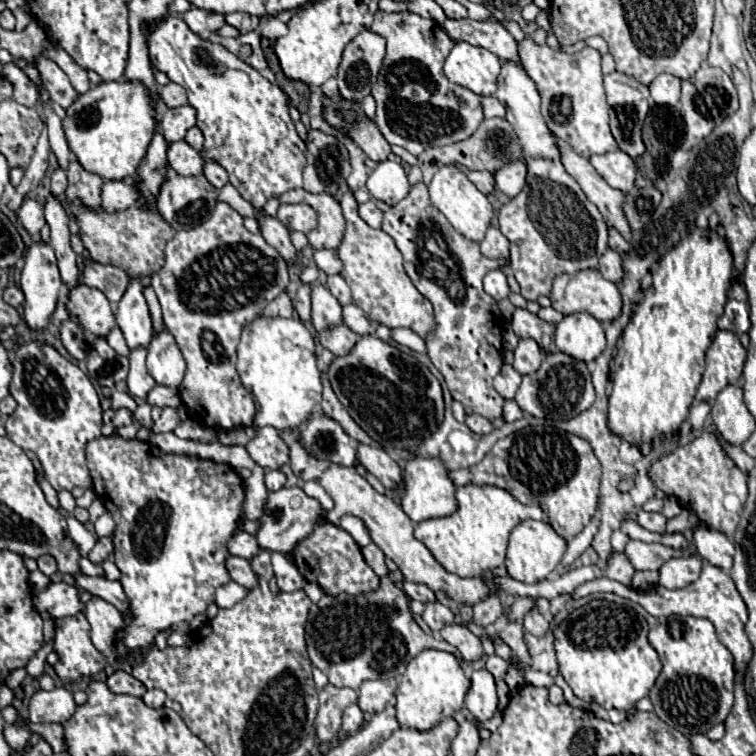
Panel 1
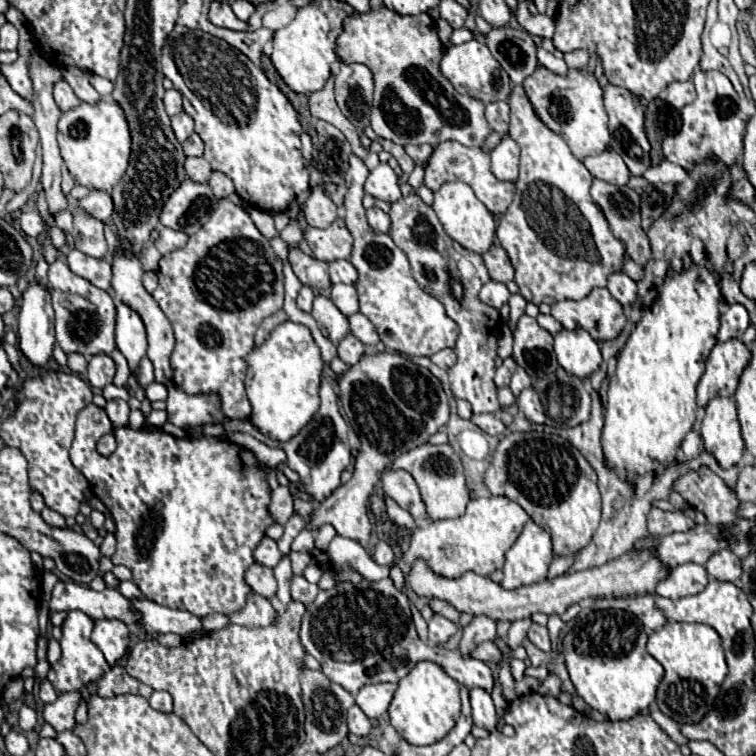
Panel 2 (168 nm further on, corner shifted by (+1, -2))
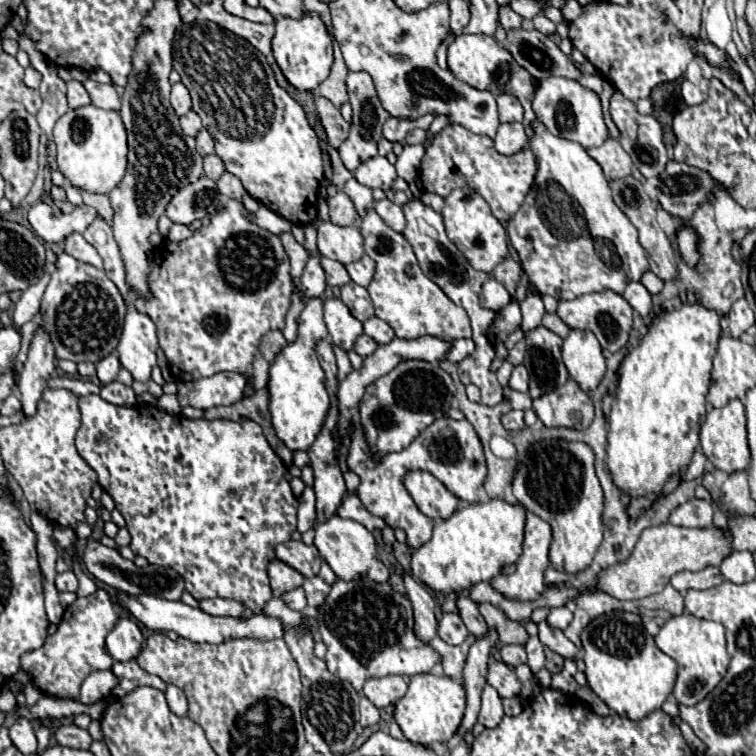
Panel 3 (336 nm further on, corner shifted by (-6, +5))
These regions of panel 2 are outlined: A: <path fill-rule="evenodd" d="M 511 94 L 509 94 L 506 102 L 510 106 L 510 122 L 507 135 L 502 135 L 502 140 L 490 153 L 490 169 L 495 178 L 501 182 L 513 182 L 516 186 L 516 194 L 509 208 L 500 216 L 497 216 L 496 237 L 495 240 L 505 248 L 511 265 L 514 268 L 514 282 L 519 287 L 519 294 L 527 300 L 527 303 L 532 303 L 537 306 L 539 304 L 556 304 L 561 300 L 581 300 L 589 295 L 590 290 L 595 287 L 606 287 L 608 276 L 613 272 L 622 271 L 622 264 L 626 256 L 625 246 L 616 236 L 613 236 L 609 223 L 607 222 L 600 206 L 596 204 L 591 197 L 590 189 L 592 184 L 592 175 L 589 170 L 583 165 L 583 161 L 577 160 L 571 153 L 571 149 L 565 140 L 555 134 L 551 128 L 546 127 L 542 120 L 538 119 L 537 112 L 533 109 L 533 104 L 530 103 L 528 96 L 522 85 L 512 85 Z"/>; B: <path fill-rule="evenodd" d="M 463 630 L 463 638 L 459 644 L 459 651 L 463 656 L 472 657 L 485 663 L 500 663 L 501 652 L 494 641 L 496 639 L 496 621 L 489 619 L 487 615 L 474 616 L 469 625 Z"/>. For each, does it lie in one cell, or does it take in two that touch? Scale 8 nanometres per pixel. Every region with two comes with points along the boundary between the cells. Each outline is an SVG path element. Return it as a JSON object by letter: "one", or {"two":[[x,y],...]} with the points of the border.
{"A":{"two":[[507,135],[519,149],[518,172],[515,182]]},"B":{"two":[[493,641],[485,640],[479,643],[469,653],[470,656]]}}

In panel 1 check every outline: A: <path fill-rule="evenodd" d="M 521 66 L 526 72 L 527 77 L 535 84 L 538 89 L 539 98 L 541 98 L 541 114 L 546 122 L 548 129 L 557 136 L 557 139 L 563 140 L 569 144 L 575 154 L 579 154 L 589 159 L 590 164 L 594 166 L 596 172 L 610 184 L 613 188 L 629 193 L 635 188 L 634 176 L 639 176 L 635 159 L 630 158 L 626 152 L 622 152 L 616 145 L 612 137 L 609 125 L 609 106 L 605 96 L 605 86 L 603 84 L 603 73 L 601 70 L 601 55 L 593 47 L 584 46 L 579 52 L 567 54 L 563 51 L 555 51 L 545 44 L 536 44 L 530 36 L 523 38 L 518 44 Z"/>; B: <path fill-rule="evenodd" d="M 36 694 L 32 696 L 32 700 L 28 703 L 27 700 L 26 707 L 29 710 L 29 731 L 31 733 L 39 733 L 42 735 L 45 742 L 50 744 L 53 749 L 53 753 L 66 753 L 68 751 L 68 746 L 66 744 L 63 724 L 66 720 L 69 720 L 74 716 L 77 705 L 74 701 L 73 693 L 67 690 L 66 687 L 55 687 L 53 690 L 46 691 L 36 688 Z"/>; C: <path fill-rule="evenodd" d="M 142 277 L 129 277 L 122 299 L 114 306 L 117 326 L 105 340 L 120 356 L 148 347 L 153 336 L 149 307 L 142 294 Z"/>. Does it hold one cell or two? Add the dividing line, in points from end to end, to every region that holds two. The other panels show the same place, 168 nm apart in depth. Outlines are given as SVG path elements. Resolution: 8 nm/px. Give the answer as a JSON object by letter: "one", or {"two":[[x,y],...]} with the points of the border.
{"A":{"two":[[618,149],[596,153],[588,158]]},"B":{"two":[[31,723],[54,722],[62,725]]},"C":{"two":[[117,324],[123,338],[130,351]]}}

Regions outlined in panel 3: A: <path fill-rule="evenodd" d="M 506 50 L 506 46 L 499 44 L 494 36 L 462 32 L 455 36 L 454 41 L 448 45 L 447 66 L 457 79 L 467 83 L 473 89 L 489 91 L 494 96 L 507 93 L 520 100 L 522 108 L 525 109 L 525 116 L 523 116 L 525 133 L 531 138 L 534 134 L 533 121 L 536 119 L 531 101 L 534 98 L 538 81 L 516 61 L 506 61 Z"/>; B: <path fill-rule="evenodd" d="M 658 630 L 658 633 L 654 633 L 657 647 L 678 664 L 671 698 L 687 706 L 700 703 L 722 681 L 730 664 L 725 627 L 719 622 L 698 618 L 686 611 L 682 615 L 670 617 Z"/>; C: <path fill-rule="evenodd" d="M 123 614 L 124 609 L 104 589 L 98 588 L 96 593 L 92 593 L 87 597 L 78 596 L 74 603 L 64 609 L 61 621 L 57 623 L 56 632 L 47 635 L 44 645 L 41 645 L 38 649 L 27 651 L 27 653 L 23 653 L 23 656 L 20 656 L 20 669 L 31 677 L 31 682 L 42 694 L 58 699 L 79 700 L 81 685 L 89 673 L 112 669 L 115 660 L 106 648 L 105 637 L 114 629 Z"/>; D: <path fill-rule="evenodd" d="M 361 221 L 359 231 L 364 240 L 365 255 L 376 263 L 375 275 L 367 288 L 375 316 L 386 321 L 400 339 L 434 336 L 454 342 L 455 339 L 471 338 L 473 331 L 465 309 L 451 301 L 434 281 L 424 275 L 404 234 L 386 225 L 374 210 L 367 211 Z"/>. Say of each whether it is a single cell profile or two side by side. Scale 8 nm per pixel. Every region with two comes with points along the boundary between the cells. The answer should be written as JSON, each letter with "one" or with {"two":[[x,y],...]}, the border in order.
{"A":"one","B":"one","C":"one","D":"one"}

